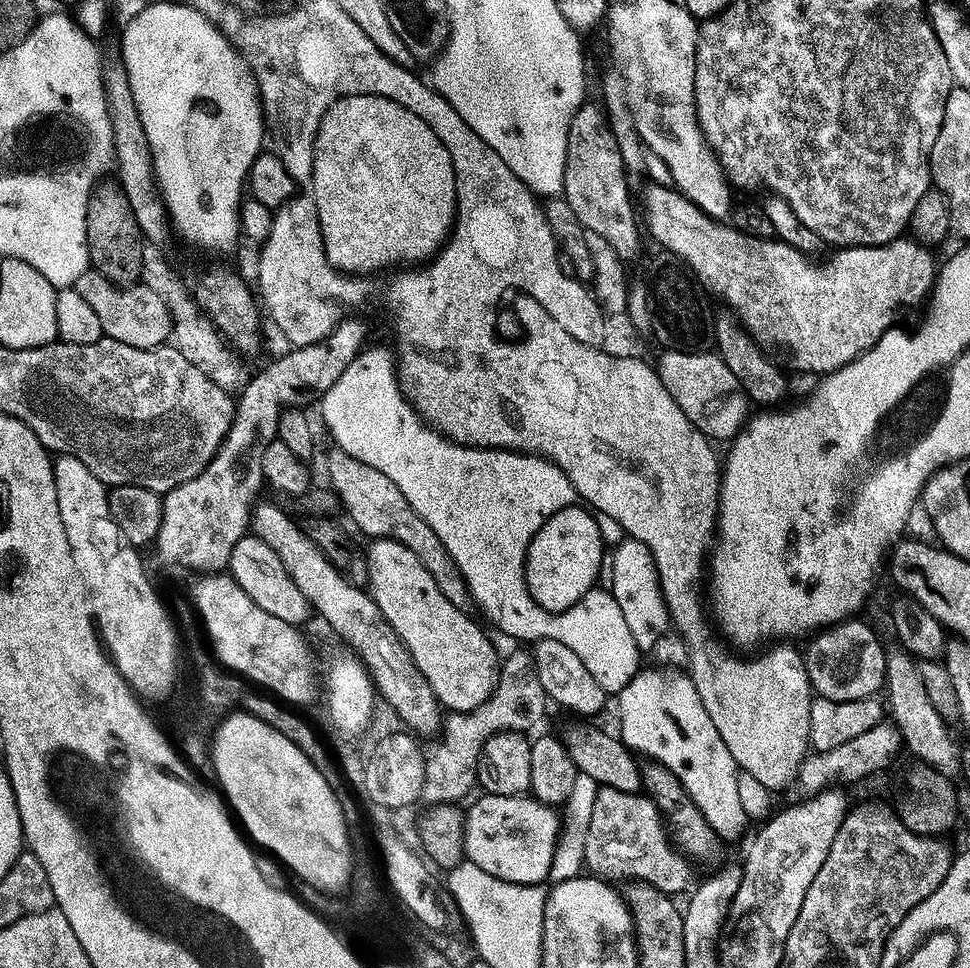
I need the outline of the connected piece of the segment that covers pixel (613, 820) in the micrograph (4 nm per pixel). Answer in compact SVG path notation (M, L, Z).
M598 787L584 851L584 868L591 875L609 882L624 880L649 884L669 894L687 893L693 883L692 868L688 864L691 864L689 857L676 847L666 827L665 817L651 796Z

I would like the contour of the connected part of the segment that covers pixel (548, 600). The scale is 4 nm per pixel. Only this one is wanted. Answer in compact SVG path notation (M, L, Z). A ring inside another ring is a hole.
M579 503L566 510L558 510L543 524L542 530L534 534L526 554L526 586L548 612L565 612L578 603L587 592L597 587L596 579L606 564L606 545L600 532L600 521L587 507Z

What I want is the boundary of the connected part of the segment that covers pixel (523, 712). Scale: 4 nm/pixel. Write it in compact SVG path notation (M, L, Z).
M529 649L516 650L500 665L499 678L490 698L472 711L449 713L443 719L440 735L425 745L426 782L421 799L427 805L457 803L472 788L475 789L477 763L489 738L499 732L528 734L541 724L548 699L538 678L535 655Z

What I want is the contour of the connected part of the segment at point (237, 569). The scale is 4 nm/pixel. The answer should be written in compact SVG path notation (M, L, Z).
M253 534L244 535L241 540L234 546L232 557L229 558L227 571L250 594L252 601L266 614L274 614L274 618L282 618L282 622L290 622L297 626L303 625L303 620L310 616L310 605L307 598L302 594L302 590L294 584L294 578L282 564L282 560L262 540L262 538Z

